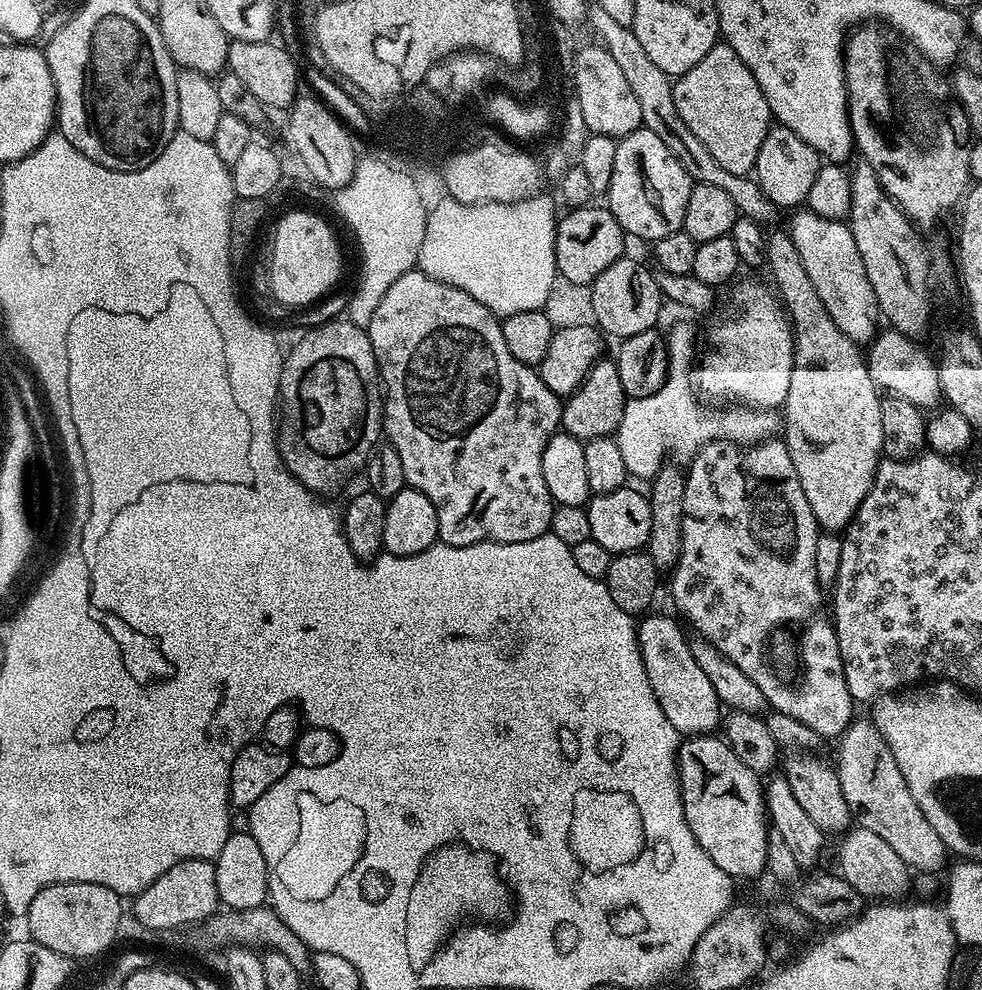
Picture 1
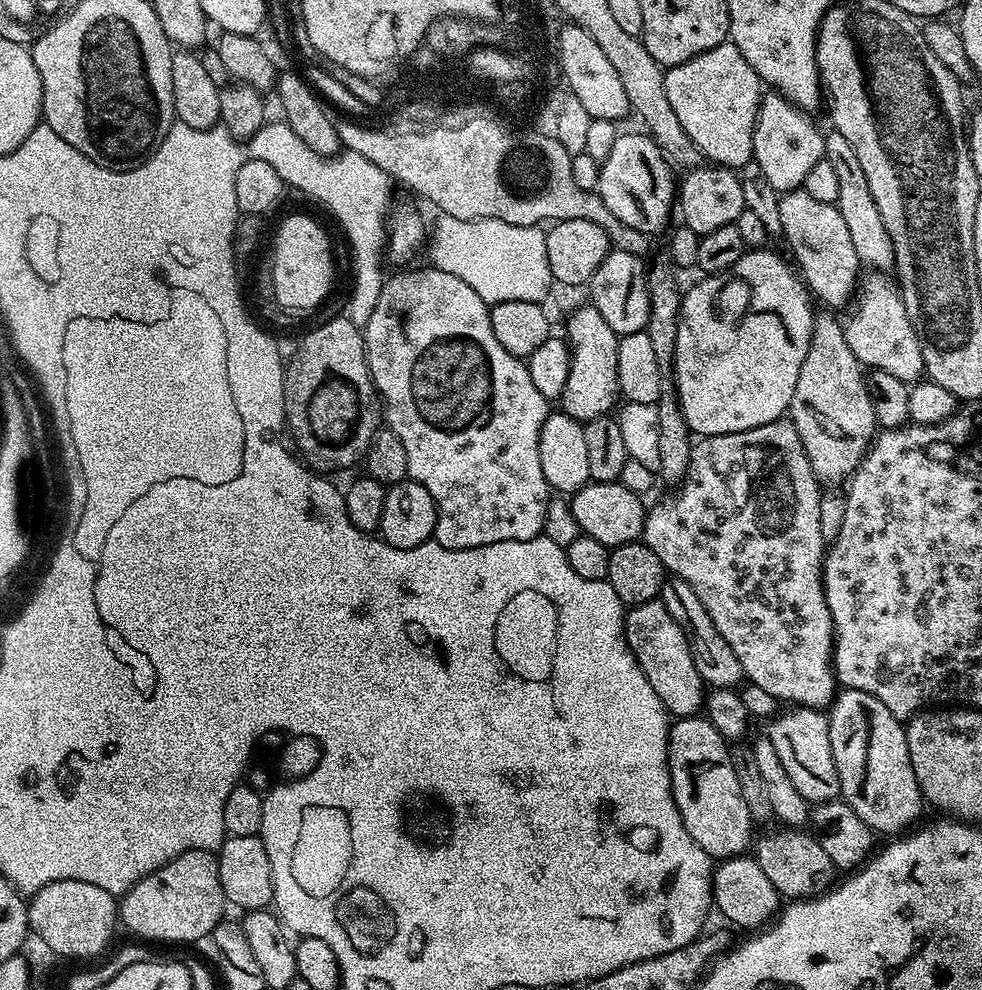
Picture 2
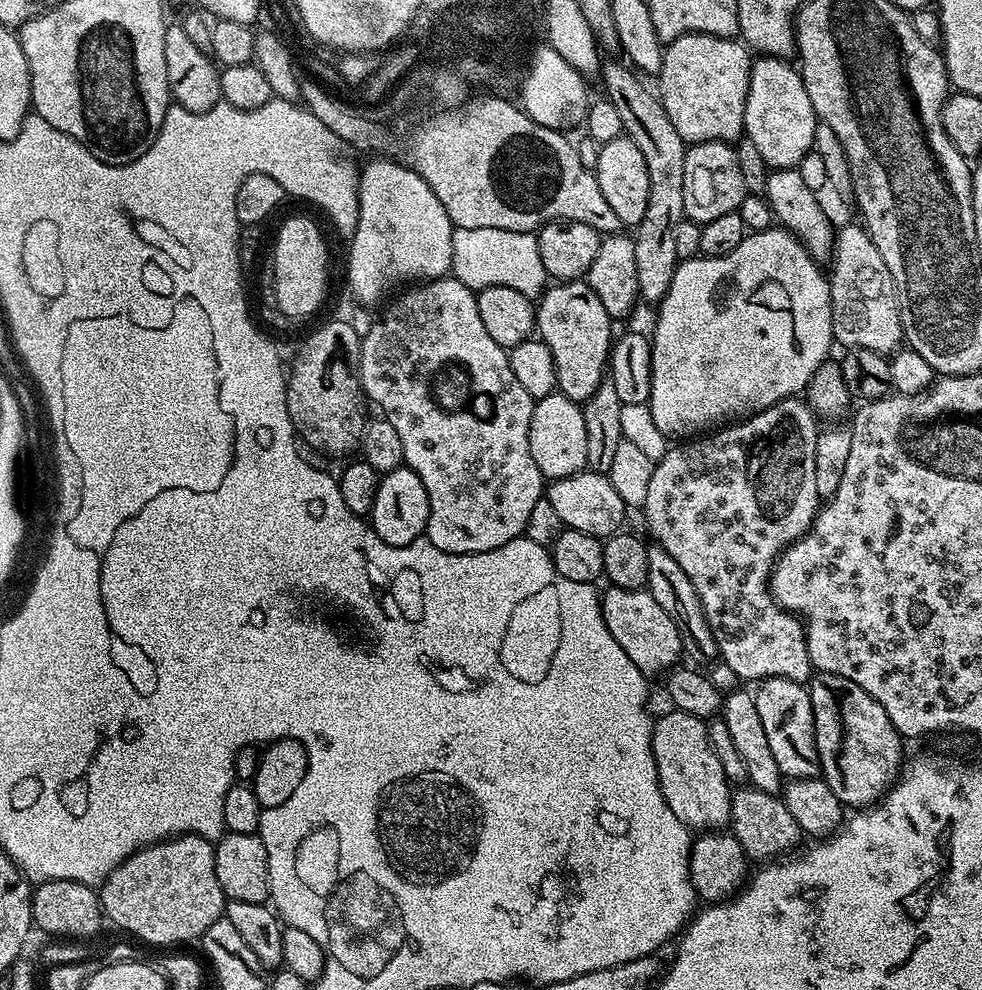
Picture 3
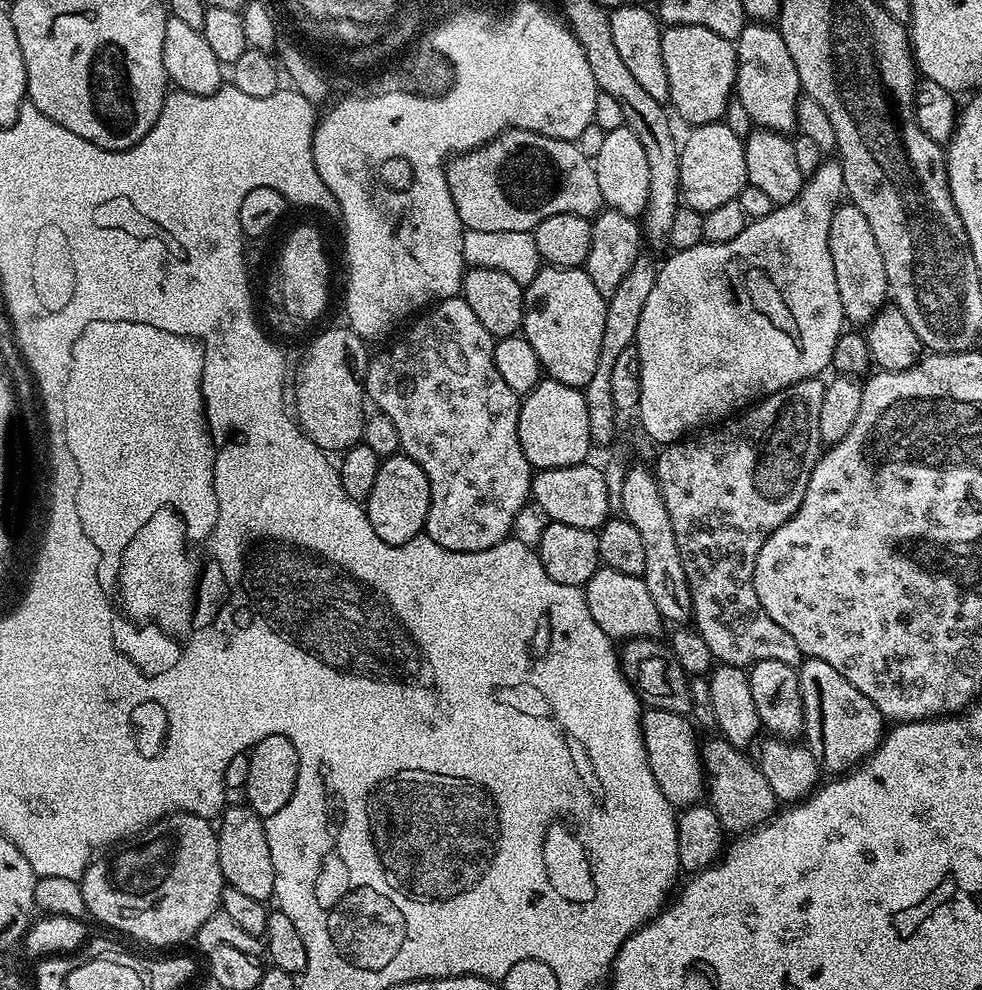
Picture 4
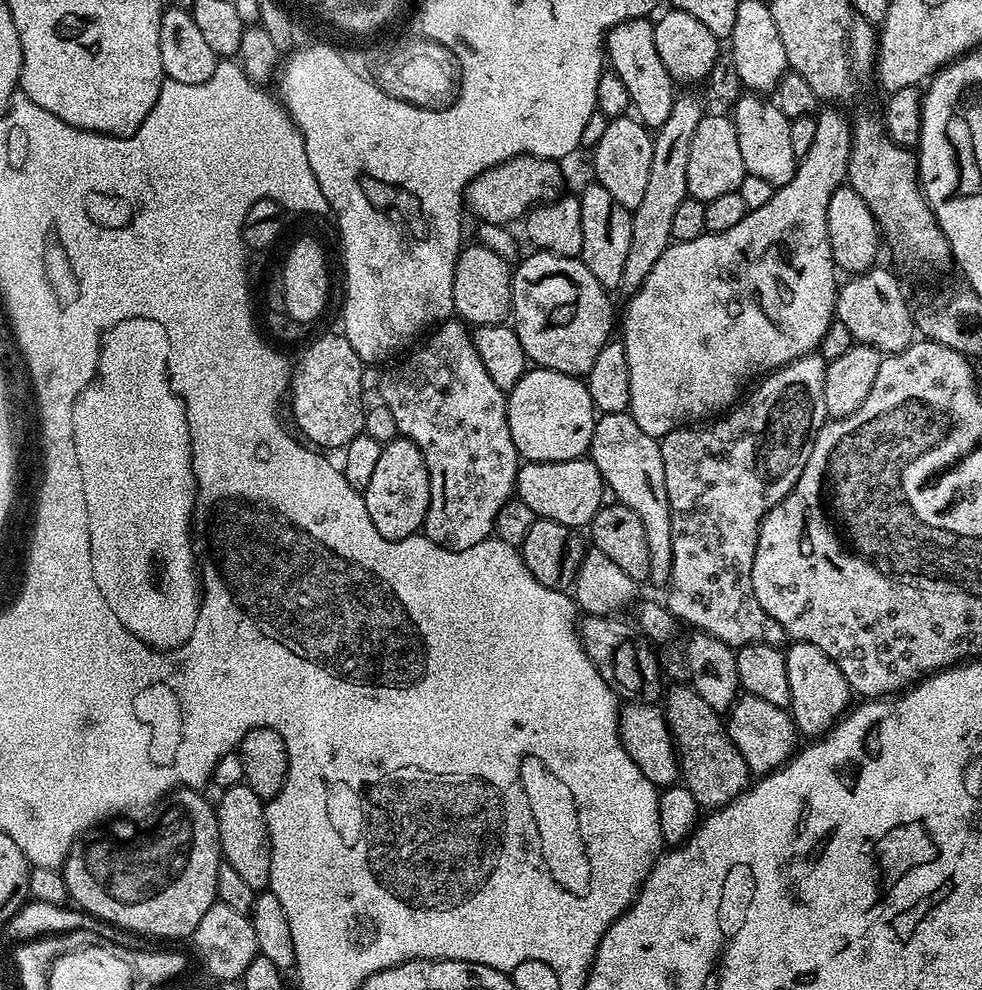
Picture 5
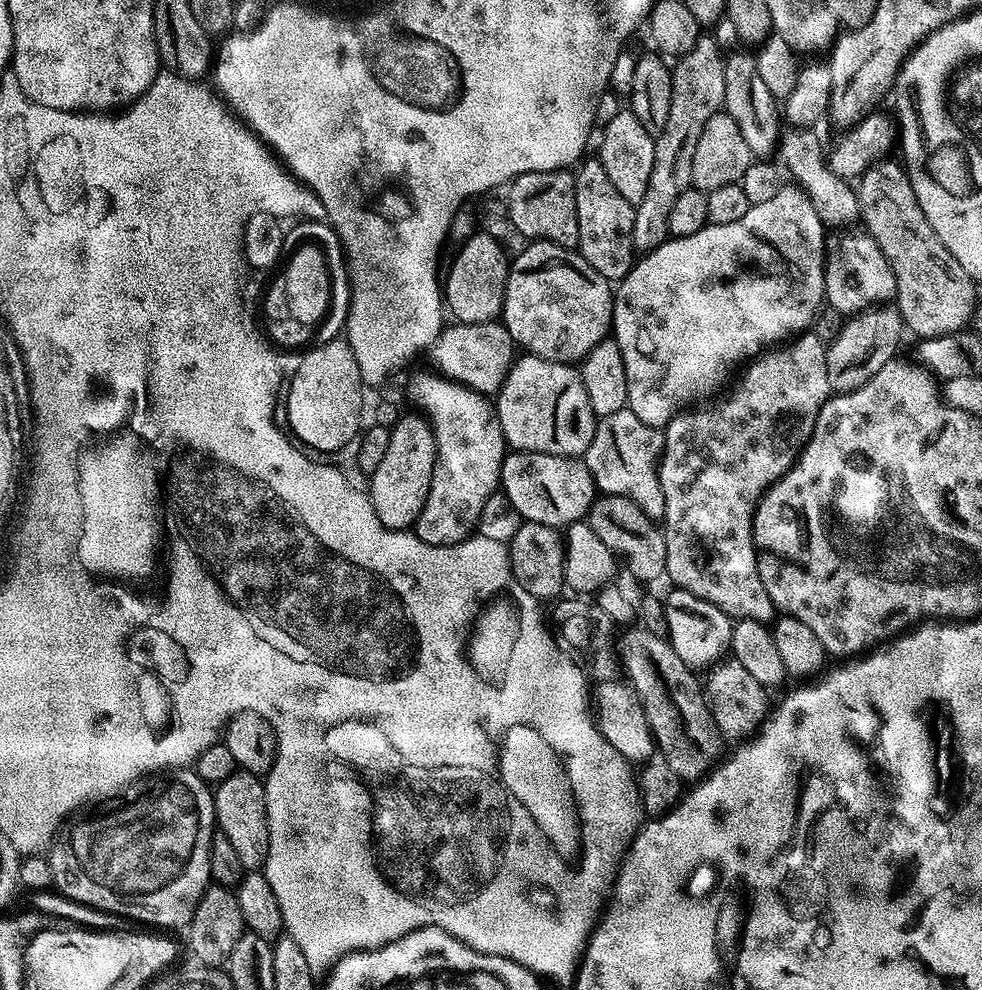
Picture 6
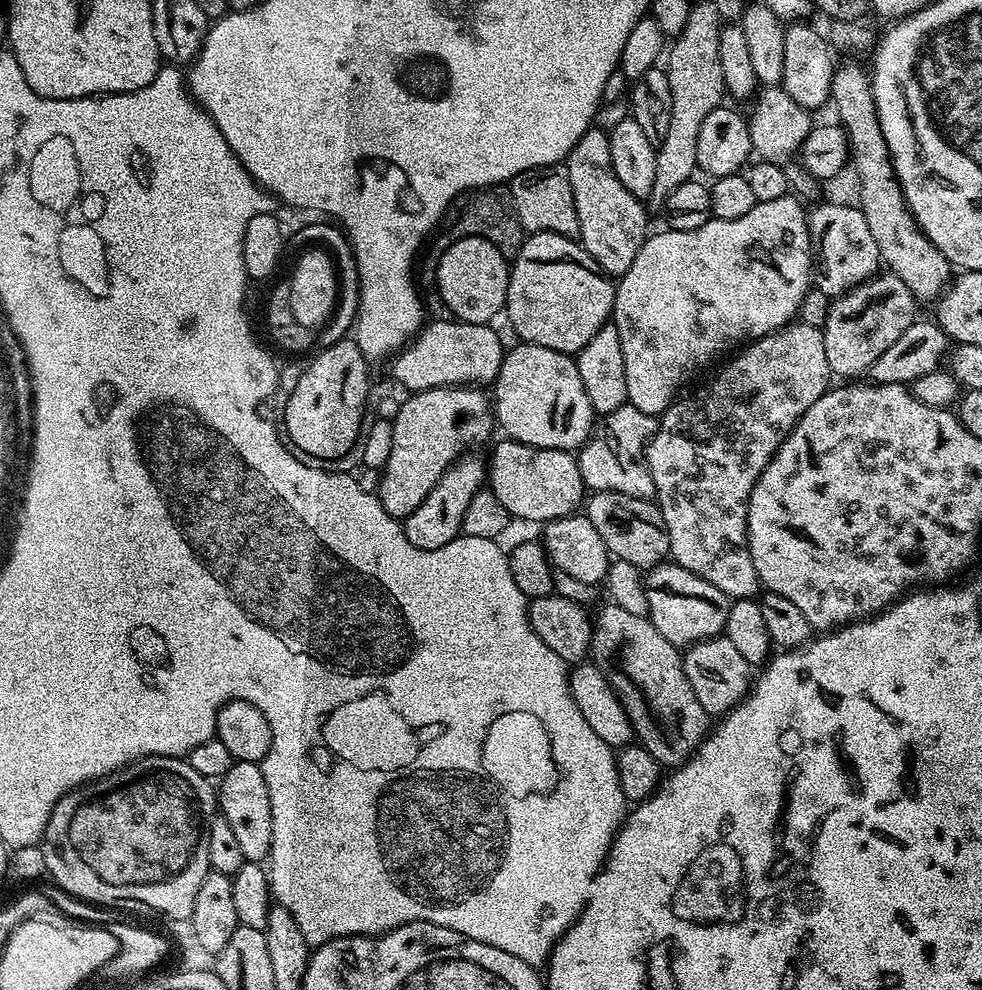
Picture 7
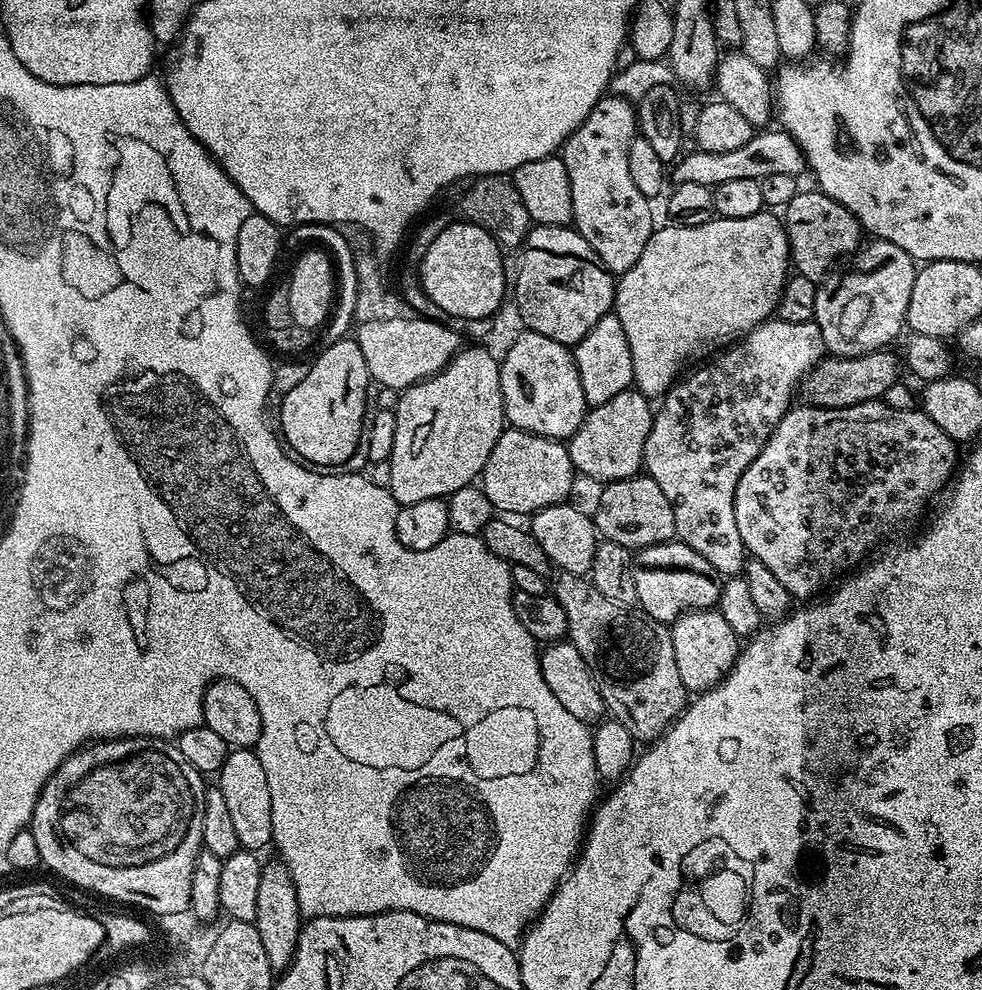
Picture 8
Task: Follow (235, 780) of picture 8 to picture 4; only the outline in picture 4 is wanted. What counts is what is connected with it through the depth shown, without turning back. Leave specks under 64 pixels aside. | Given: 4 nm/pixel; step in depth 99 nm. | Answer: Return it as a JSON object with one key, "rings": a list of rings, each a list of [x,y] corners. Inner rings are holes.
{"rings":[[[240,804],[225,807],[219,817],[218,862],[227,887],[268,902],[274,896],[274,862],[270,862],[270,846],[266,846],[264,820],[252,808]]]}

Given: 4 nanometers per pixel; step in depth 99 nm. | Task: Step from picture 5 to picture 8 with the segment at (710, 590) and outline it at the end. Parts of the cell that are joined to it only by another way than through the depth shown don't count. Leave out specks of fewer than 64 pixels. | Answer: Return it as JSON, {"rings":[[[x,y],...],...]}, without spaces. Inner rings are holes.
{"rings":[[[769,318],[721,352],[724,352],[721,356],[713,355],[704,362],[709,364],[701,363],[697,372],[689,371],[664,393],[646,438],[642,468],[647,476],[658,482],[662,494],[670,498],[679,543],[698,553],[713,573],[727,578],[741,575],[746,561],[742,534],[738,534],[738,522],[734,518],[734,494],[738,490],[738,482],[742,474],[746,474],[750,462],[758,458],[780,419],[793,407],[800,381],[819,360],[824,359],[826,349],[822,330],[815,320],[786,322]]]}

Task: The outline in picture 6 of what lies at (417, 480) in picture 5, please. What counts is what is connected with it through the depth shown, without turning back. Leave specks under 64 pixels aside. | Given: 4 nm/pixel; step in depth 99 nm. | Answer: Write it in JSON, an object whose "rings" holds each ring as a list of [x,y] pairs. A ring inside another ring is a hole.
{"rings":[[[404,414],[396,421],[396,425],[390,430],[390,447],[386,449],[386,455],[378,465],[378,470],[370,473],[370,499],[374,506],[374,514],[378,514],[378,522],[382,522],[384,528],[411,529],[422,514],[422,506],[426,506],[426,494],[430,494],[432,471],[436,465],[436,439],[432,436],[432,426],[427,419],[423,415],[415,415]]]}

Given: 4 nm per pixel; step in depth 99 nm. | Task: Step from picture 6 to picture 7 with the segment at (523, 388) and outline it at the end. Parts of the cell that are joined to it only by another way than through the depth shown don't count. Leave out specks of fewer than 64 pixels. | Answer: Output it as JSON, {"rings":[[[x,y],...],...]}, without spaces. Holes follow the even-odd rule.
{"rings":[[[517,343],[517,348],[509,347],[504,353],[500,373],[496,375],[494,389],[494,420],[504,427],[503,435],[509,440],[516,440],[530,448],[562,448],[579,450],[590,439],[594,427],[594,413],[590,398],[578,378],[578,366],[575,359],[567,352],[555,352],[546,346]]]}

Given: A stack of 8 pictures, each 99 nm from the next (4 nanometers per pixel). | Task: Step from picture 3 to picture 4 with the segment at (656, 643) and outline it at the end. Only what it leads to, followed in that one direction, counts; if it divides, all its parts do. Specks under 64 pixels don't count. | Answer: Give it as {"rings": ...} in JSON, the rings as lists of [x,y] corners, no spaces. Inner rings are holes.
{"rings":[[[602,566],[588,579],[582,591],[586,606],[590,606],[590,618],[594,618],[594,622],[598,622],[614,642],[637,640],[643,636],[656,638],[666,628],[664,617],[660,615],[658,606],[654,606],[654,598],[650,598],[650,590],[646,590],[643,576],[618,574],[618,570]]]}

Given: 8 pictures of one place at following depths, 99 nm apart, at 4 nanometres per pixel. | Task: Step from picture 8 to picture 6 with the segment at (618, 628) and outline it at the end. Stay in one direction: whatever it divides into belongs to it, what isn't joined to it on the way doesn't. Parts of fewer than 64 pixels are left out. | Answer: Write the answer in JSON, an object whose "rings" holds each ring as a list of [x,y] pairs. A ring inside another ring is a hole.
{"rings":[[[642,626],[629,627],[625,632],[628,633],[618,640],[620,663],[626,676],[628,672],[627,679],[640,699],[646,722],[652,727],[659,755],[680,781],[703,780],[721,763],[726,741],[710,714],[697,673],[674,654],[667,640],[648,633]]]}

